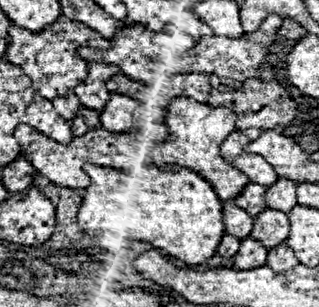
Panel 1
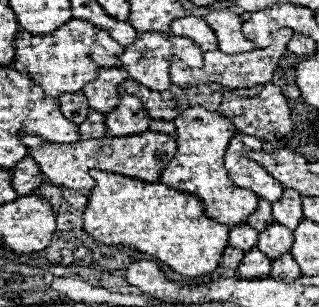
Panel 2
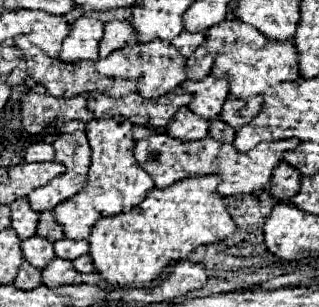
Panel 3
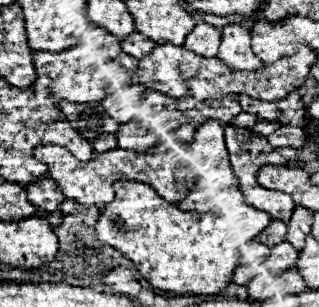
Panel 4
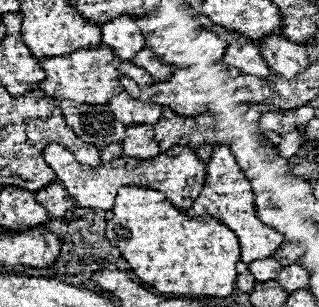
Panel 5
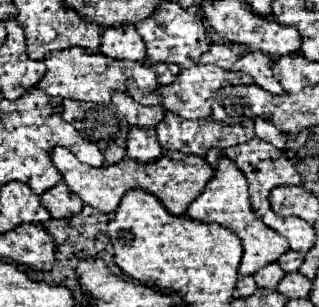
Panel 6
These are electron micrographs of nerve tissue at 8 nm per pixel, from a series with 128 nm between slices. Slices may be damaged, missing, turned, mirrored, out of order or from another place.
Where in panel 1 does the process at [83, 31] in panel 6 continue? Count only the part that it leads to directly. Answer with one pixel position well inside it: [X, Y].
[32, 1]

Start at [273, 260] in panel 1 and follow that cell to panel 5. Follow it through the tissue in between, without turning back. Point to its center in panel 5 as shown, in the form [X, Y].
[302, 302]

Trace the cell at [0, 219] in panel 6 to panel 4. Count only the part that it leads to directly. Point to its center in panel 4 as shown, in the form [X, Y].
[7, 201]

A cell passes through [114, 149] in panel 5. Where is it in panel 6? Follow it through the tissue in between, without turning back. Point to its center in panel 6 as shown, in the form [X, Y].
[114, 154]

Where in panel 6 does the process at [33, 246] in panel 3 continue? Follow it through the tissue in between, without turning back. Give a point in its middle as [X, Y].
[294, 285]

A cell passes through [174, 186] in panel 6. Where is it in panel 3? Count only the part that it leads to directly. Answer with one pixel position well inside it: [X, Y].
[167, 161]

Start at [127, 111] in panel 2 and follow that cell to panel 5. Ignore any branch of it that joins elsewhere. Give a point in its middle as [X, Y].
[139, 143]

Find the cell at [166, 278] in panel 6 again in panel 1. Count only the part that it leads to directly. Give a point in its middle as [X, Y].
[173, 208]

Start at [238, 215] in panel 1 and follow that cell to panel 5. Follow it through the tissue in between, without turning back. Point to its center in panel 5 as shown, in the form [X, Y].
[267, 270]

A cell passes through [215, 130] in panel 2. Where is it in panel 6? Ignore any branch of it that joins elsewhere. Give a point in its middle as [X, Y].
[226, 202]

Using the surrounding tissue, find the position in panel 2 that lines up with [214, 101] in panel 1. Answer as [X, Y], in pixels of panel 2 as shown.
[213, 105]

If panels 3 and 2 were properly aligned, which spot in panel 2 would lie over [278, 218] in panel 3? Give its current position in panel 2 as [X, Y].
[40, 218]

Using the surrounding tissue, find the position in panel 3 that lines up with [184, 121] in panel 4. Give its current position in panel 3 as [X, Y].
[131, 126]

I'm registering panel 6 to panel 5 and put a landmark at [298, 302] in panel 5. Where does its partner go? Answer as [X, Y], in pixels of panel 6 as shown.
[295, 297]

